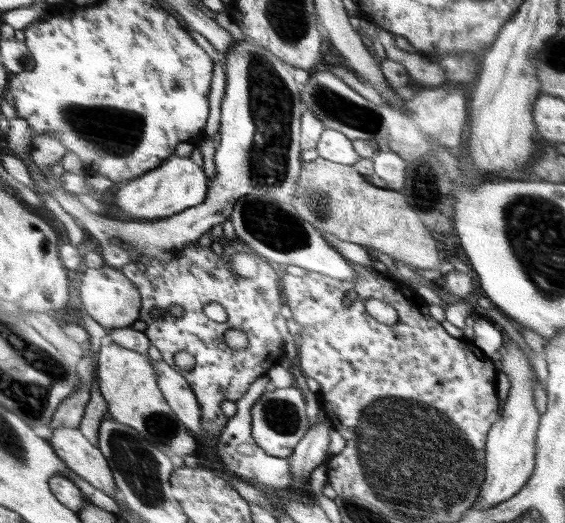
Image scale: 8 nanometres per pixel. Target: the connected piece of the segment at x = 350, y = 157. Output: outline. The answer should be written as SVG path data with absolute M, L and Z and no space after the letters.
M324 129L315 146L320 157L344 165L353 165L361 156L353 149L353 140L337 130Z

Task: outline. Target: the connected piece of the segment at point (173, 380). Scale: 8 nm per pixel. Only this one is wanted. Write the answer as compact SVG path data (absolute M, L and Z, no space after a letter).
M150 360L150 365L156 373L160 392L180 422L187 426L192 435L202 436L200 405L190 383L180 370L168 366L166 362Z

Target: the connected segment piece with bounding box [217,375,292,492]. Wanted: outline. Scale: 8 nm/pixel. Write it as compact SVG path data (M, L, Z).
M267 375L257 378L242 396L240 400L235 402L237 406L236 414L227 419L226 426L222 429L221 435L218 438L218 454L220 460L224 464L226 470L235 475L237 478L242 479L248 484L254 485L256 488L264 491L278 489L285 491L291 483L292 477L290 472L290 465L287 458L270 456L266 451L260 448L251 435L252 415L251 408L253 404L262 396L266 391L266 384L271 380Z

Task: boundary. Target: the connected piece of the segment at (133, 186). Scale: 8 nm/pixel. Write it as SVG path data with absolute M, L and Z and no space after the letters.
M174 154L154 170L128 182L114 196L114 202L108 203L114 204L118 212L132 218L146 218L150 221L168 219L169 216L176 215L186 208L200 204L205 199L208 183L209 178L203 167L194 163L190 157L184 158Z

